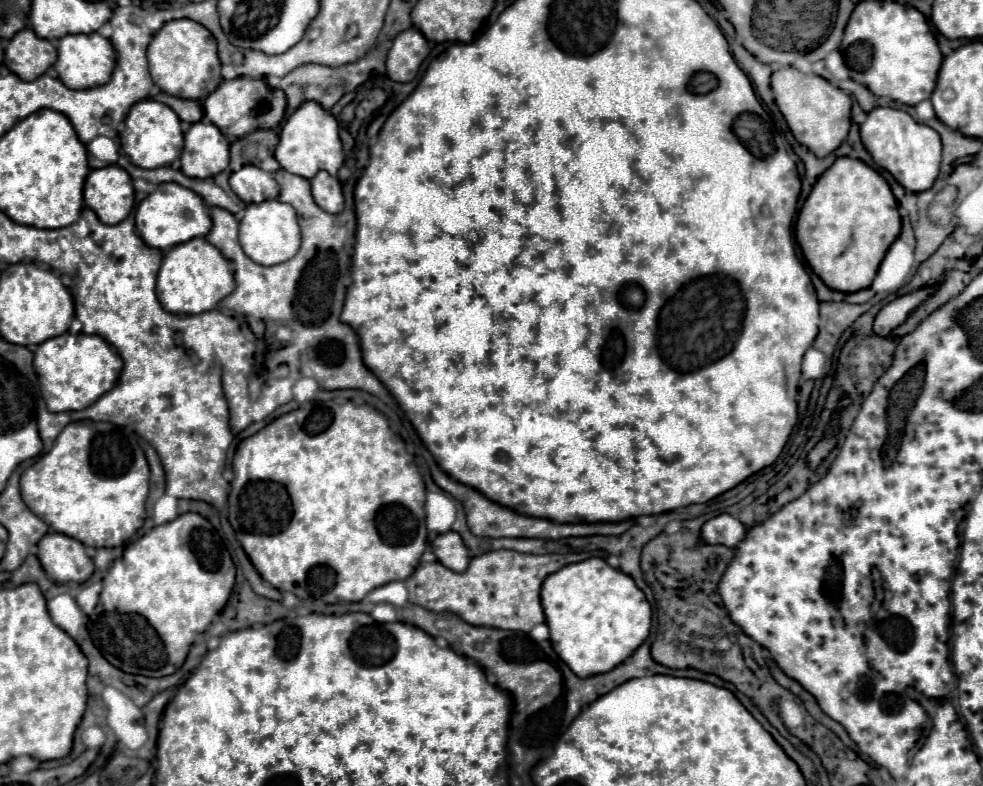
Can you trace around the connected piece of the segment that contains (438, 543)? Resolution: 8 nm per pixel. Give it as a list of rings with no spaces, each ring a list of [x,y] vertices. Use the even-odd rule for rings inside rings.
[[[456,532],[438,534],[436,540],[432,542],[432,552],[436,554],[438,562],[442,562],[446,568],[452,568],[454,572],[464,572],[470,560],[468,548],[464,546],[460,534]]]

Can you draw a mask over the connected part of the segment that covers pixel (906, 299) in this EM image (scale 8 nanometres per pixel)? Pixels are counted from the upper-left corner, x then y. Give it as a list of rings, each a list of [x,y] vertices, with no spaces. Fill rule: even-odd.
[[[920,288],[920,290],[914,290],[912,294],[906,294],[906,296],[900,296],[900,298],[892,300],[890,304],[886,304],[878,312],[878,316],[874,320],[874,332],[880,334],[880,336],[888,336],[896,326],[900,326],[908,318],[908,314],[920,302],[924,302],[926,296],[930,296],[934,292],[936,292],[936,288]]]

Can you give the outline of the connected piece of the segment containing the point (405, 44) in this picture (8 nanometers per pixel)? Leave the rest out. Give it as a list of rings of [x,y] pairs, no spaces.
[[[408,28],[400,32],[386,56],[388,78],[396,82],[412,82],[418,76],[418,70],[428,54],[430,44],[420,30]]]

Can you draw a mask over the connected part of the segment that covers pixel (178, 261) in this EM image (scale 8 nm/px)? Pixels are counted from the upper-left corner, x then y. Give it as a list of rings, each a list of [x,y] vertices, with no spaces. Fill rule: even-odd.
[[[204,238],[188,240],[170,248],[162,260],[158,280],[156,280],[156,296],[166,312],[172,314],[202,314],[212,308],[220,300],[224,300],[236,288],[232,264],[224,260],[224,256],[212,248]]]

